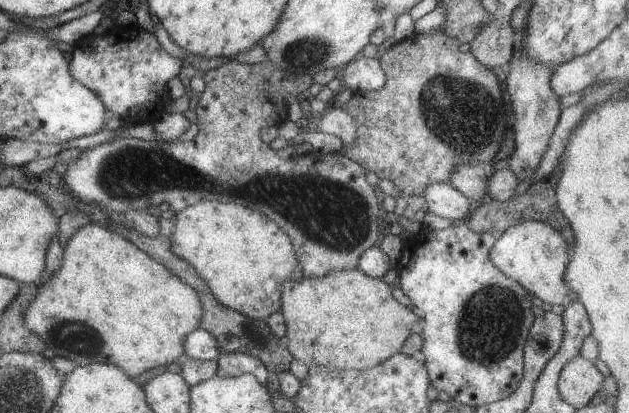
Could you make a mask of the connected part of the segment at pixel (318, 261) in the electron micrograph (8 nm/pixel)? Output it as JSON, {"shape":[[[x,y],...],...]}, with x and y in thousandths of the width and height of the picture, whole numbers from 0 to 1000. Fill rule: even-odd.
{"shape":[[[367,140],[348,165],[318,179],[326,199],[326,218],[315,230],[316,247],[308,264],[316,320],[307,339],[231,344],[215,334],[189,334],[148,358],[135,358],[121,387],[99,407],[97,443],[134,492],[154,494],[161,508],[180,508],[192,518],[202,508],[251,499],[256,489],[264,489],[277,516],[318,487],[386,499],[418,518],[456,567],[482,671],[501,673],[529,654],[566,649],[574,610],[598,593],[604,567],[604,472],[580,433],[576,404],[550,383],[542,366],[520,373],[496,363],[448,387],[412,332],[415,310],[431,305],[437,281],[447,291],[453,257],[458,257],[456,242],[466,232],[479,240],[480,225],[498,201],[494,186],[475,182],[463,194],[459,182],[445,172],[442,155],[429,148],[388,155]],[[429,262],[440,262],[440,276],[434,276]]]}

